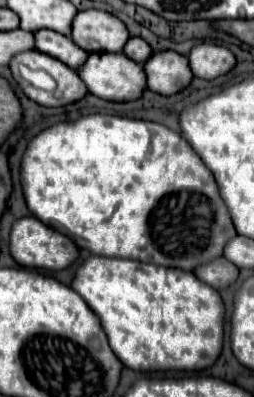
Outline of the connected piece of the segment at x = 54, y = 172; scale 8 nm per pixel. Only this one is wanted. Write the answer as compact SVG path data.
M94 113L46 127L28 141L20 161L20 185L34 217L66 233L80 249L106 257L130 257L192 271L194 265L220 257L226 241L236 235L202 159L176 131L152 121Z

